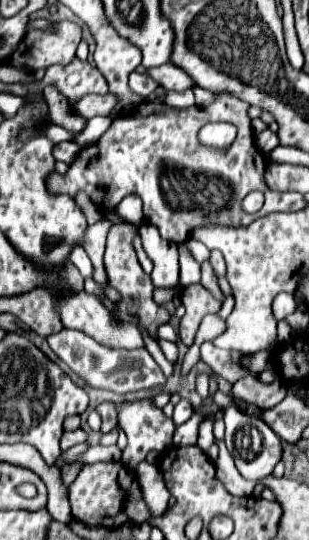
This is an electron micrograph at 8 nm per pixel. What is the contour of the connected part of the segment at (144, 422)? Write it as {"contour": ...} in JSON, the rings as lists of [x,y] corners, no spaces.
{"contour":[[[150,400],[126,404],[120,414],[120,428],[128,436],[128,446],[122,454],[122,462],[136,470],[136,466],[146,458],[150,450],[166,450],[172,446],[172,434],[174,426],[170,418],[164,416],[164,412],[156,406],[152,406]]]}

